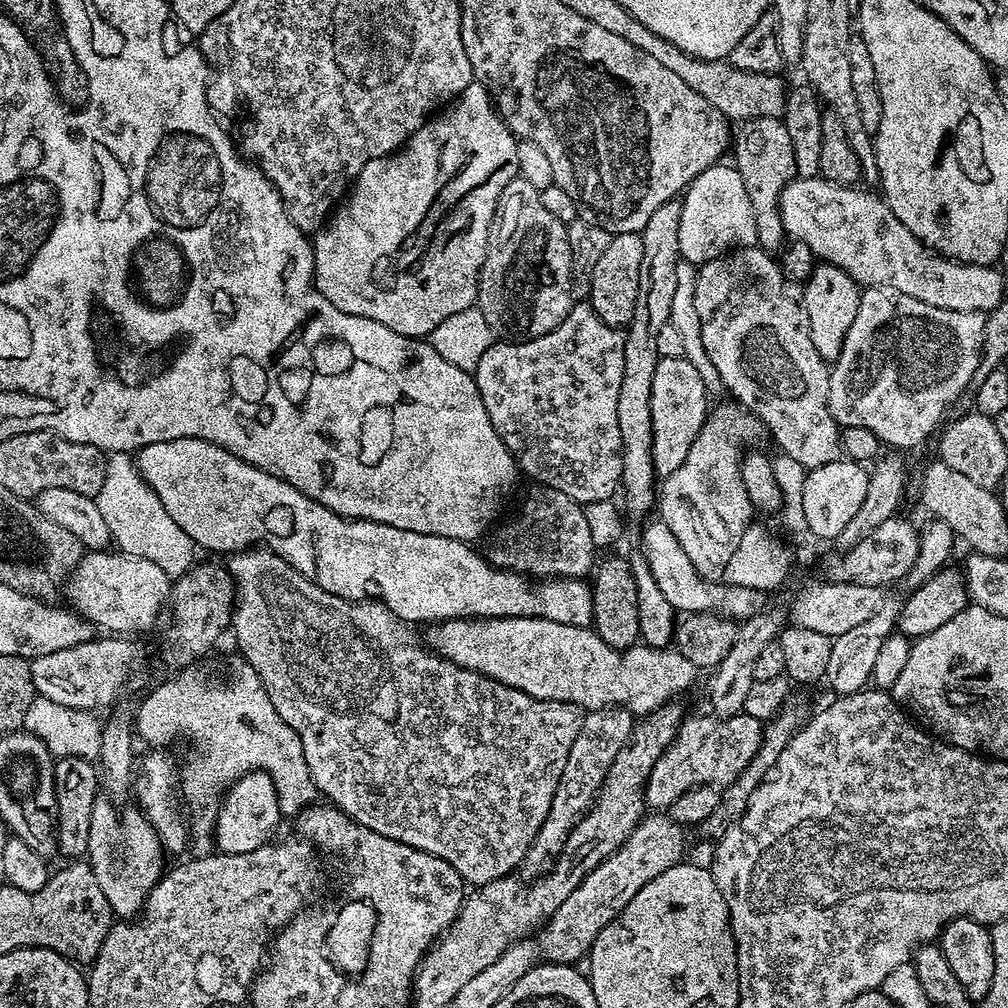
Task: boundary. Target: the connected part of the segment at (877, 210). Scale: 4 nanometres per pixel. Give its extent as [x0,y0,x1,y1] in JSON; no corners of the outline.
[780,176,1006,313]

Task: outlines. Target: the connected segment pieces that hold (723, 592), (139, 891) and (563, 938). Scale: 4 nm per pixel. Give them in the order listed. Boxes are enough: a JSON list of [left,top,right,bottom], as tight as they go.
[[642,518,765,622],[87,798,166,918],[538,814,685,965]]

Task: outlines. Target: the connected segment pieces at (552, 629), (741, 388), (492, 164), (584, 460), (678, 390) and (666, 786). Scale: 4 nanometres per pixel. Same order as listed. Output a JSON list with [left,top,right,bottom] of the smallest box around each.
[[422,616,698,718],[694,245,842,469],[312,82,517,338],[474,302,624,506],[650,355,710,478],[644,714,764,810]]

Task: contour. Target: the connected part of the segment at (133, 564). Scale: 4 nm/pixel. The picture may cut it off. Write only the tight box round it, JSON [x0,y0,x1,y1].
[62,550,170,634]

